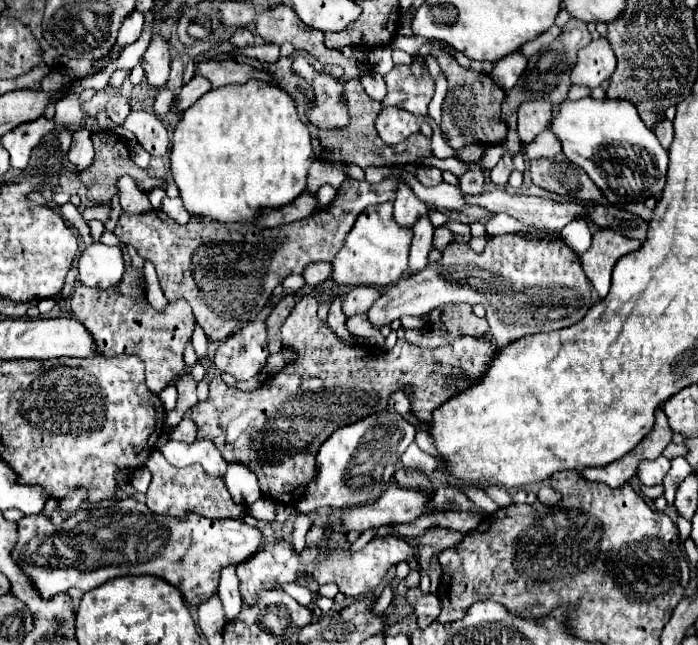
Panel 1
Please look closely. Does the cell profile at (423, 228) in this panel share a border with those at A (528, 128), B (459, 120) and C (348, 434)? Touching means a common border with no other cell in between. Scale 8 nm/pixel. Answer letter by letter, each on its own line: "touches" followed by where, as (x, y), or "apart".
A: apart
B: apart
C: apart

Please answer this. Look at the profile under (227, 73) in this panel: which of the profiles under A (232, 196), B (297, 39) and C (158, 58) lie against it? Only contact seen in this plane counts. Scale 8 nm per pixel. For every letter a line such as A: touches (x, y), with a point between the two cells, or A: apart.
A: touches (243, 83)
B: apart
C: apart

